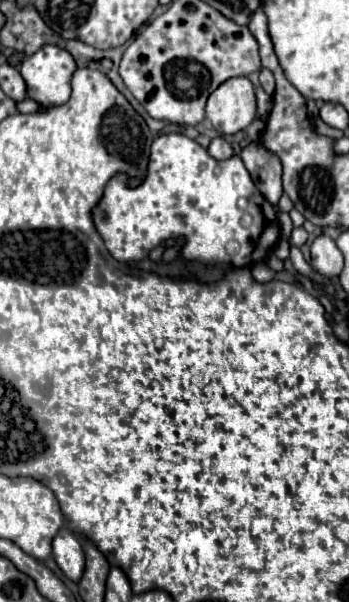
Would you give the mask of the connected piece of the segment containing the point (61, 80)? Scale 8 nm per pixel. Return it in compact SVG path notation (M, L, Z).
M43 45L21 63L19 73L27 83L27 97L45 107L53 107L63 105L71 97L71 75L75 69L77 63L69 51Z

